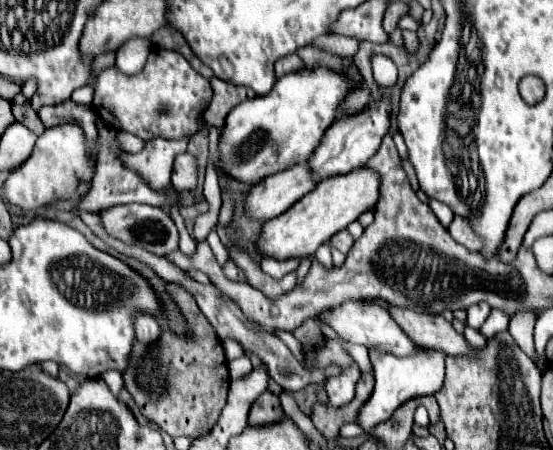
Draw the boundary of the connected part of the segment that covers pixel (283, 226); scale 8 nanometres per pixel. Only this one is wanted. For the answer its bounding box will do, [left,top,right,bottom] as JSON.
[258,167,380,259]

